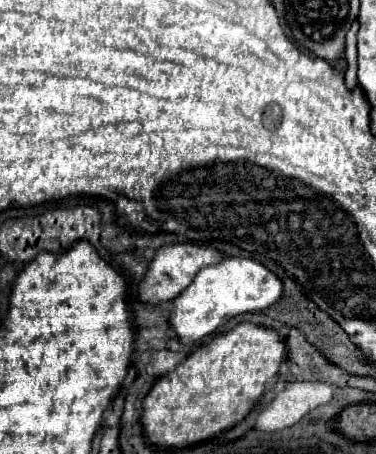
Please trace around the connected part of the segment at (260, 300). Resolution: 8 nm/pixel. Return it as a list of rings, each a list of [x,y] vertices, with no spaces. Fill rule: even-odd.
[[[240,256],[226,258],[218,266],[206,266],[198,272],[194,282],[176,298],[176,308],[170,316],[170,324],[174,326],[178,338],[184,344],[190,344],[224,326],[232,316],[270,308],[282,298],[282,294],[282,280],[258,260]]]

